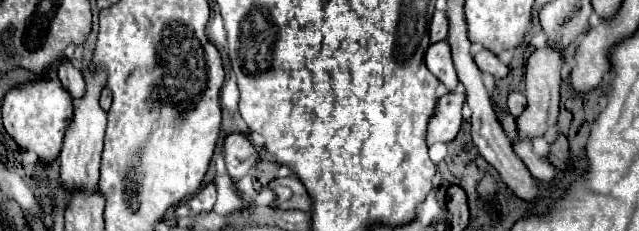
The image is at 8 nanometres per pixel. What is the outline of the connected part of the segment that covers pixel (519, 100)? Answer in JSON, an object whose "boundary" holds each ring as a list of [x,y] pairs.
{"boundary":[[[511,92],[511,94],[509,94],[507,108],[509,108],[509,112],[511,112],[515,118],[525,110],[525,106],[527,106],[527,100],[525,100],[525,96],[523,96],[521,92]]]}

